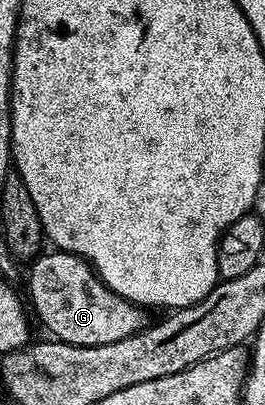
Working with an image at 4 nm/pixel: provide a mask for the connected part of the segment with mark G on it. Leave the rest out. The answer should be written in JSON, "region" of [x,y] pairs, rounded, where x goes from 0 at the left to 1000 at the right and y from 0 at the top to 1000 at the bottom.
{"region":[[[215,615],[192,622],[147,627],[117,647],[98,706],[113,714],[132,785],[151,788],[200,835],[343,857],[460,842],[536,815],[551,798],[540,760],[392,706],[355,662],[309,632]]]}

